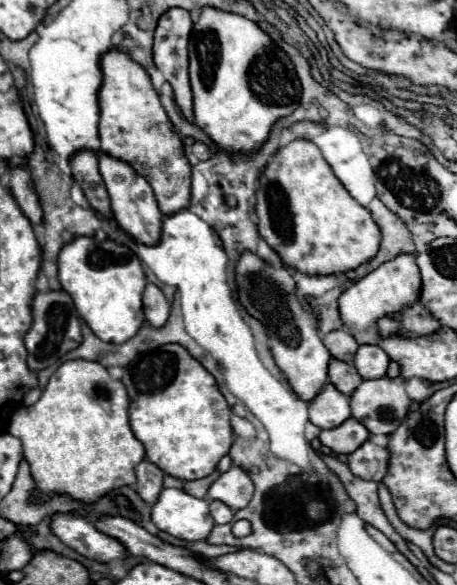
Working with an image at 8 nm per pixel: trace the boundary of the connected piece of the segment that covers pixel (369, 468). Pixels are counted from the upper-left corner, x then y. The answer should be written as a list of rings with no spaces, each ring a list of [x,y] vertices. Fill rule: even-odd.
[[[369,439],[349,455],[349,467],[353,475],[369,481],[381,481],[387,473],[389,465],[389,451],[387,447],[379,447]]]

